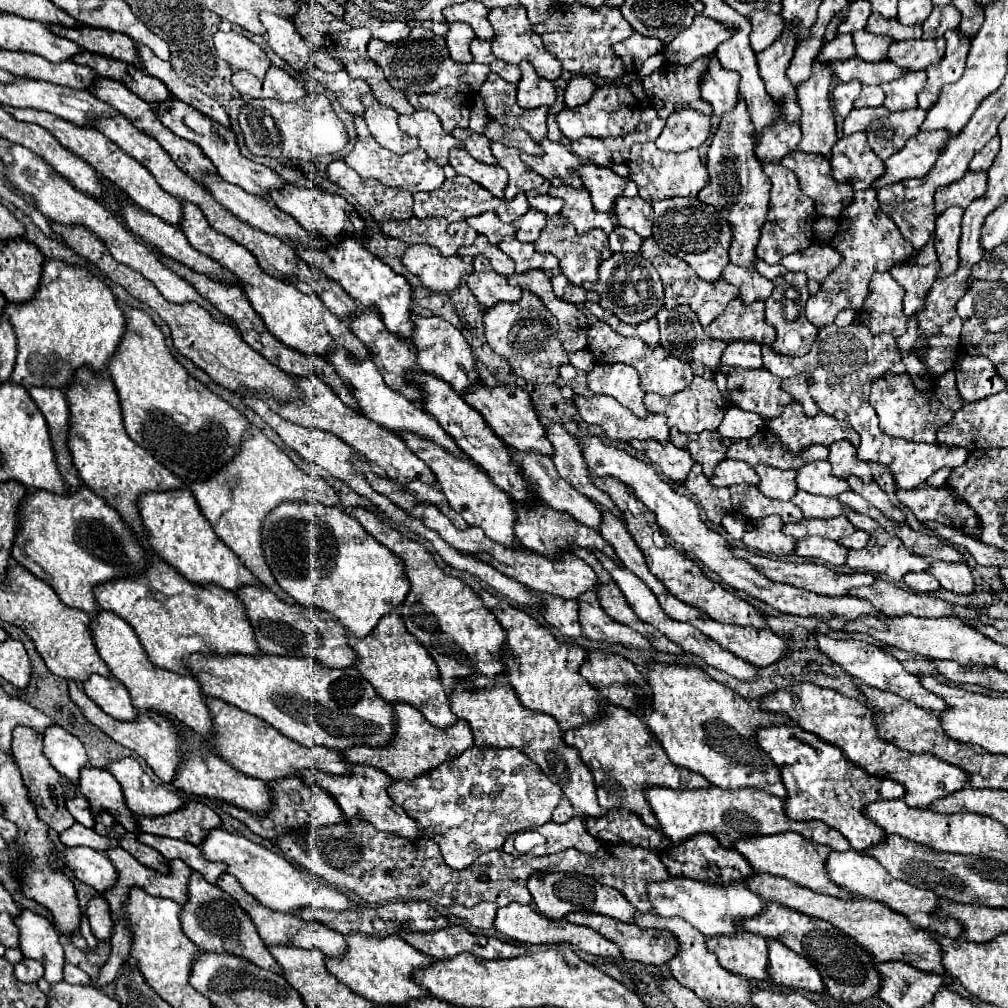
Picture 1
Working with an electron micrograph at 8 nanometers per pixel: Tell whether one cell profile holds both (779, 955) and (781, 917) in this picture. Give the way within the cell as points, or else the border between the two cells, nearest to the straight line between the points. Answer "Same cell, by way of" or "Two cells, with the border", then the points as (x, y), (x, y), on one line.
Two cells, with the border (768, 939), (782, 942), (793, 952), (809, 960), (823, 977), (826, 991)

